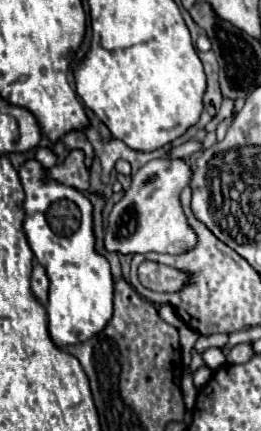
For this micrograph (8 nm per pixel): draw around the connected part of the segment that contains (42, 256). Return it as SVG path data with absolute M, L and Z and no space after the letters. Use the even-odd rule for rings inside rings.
M31 159L19 171L21 183L25 187L25 235L29 245L37 257L37 261L47 269L51 287L49 287L49 333L57 347L67 349L69 345L79 345L105 329L113 315L113 279L111 269L105 257L95 253L95 237L93 237L93 217L89 199L73 189L59 185L57 181L43 181L43 167ZM67 199L73 201L81 209L81 227L71 235L57 235L47 223L47 209L53 201Z

